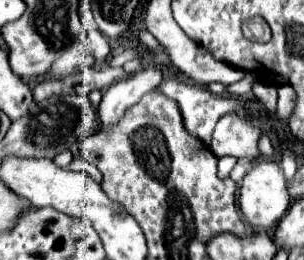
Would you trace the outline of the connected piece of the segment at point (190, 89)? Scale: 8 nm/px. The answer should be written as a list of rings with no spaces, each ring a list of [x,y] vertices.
[[[163,80],[159,84],[159,90],[177,100],[185,128],[191,132],[191,136],[199,138],[203,144],[211,144],[211,134],[215,130],[215,124],[223,115],[237,112],[240,108],[260,111],[263,107],[259,102],[252,100],[252,107],[237,107],[231,99],[213,96],[207,86],[203,84],[191,84],[191,82],[179,82],[179,80]]]

